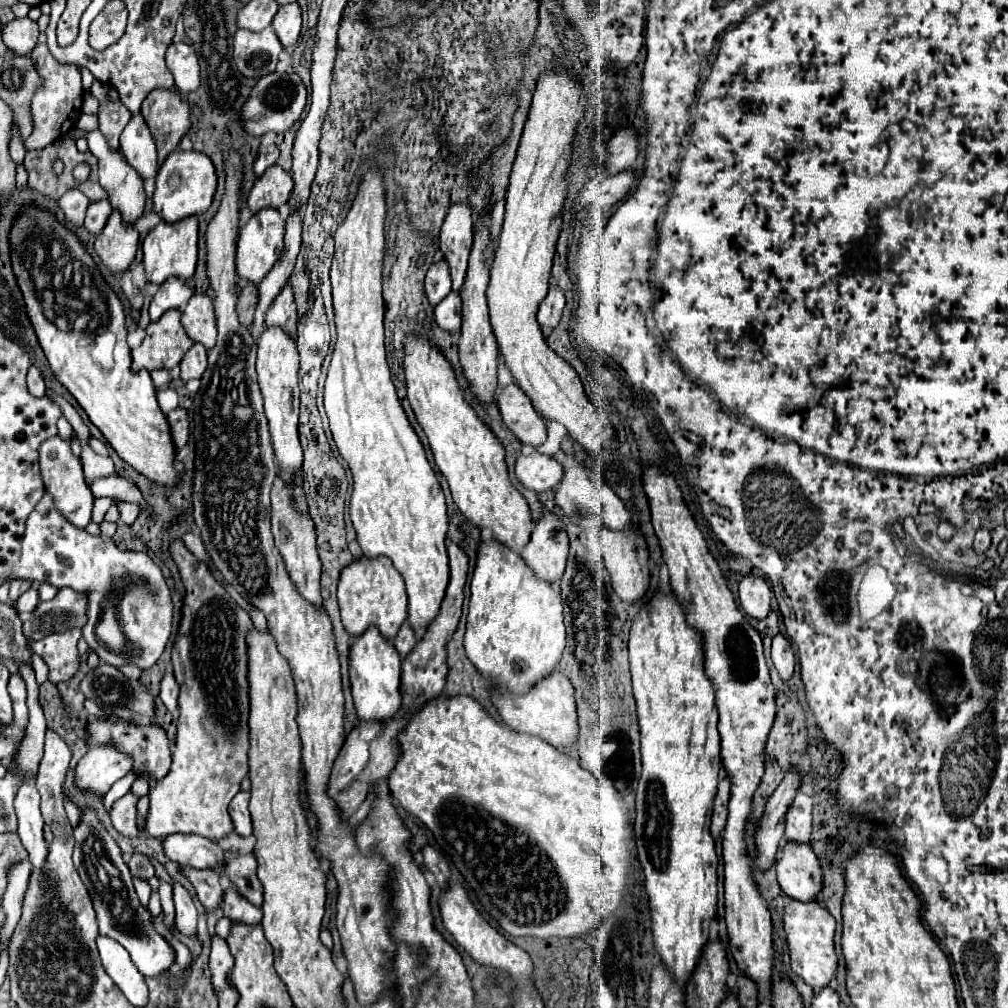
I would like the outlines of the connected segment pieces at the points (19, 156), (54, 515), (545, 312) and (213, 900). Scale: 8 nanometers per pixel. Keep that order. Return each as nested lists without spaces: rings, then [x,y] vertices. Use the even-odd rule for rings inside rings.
[[[18,139],[10,141],[10,157],[12,157],[12,161],[14,161],[16,165],[22,165],[22,161],[24,161],[24,153],[26,153],[26,149],[24,149],[22,141],[18,141]]]
[[[44,495],[36,509],[30,513],[22,543],[22,555],[16,571],[10,577],[32,579],[38,583],[50,583],[54,587],[70,587],[78,593],[86,593],[88,609],[86,609],[86,625],[82,627],[82,637],[88,647],[100,657],[100,661],[116,667],[136,665],[142,671],[150,669],[162,655],[170,633],[172,633],[172,617],[174,605],[170,597],[170,589],[160,567],[140,551],[128,551],[114,547],[114,543],[106,543],[100,537],[88,535],[84,529],[68,523],[52,505],[52,497]],[[120,579],[128,581],[128,589],[118,601],[118,625],[122,635],[126,637],[126,649],[114,653],[96,637],[96,625],[104,609],[104,601],[110,593],[110,585]]]
[[[550,287],[546,299],[538,307],[538,323],[540,327],[556,327],[560,323],[562,311],[564,311],[564,293],[558,287]]]
[[[184,867],[184,875],[190,879],[190,883],[194,885],[200,903],[204,905],[206,911],[214,911],[220,907],[222,903],[222,895],[224,889],[218,883],[218,875],[212,869],[192,869],[192,867]]]

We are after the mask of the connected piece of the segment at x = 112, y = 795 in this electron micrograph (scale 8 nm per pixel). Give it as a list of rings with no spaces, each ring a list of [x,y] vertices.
[[[130,769],[128,775],[124,775],[122,779],[118,779],[118,783],[114,783],[114,787],[112,787],[112,789],[106,793],[106,797],[104,797],[104,805],[106,805],[108,811],[110,811],[110,807],[112,807],[112,803],[114,803],[116,799],[120,799],[122,795],[126,795],[126,793],[130,791],[132,783],[136,781],[136,777],[138,777],[138,773],[136,773],[134,769]]]

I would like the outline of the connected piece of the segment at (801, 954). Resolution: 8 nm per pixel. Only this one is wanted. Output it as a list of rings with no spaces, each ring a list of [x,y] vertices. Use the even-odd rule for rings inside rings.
[[[786,897],[784,933],[786,933],[786,943],[790,949],[790,967],[814,991],[826,987],[838,967],[838,957],[834,951],[834,929],[836,929],[836,921],[830,915],[830,911],[822,907],[820,901],[798,903],[798,899]]]

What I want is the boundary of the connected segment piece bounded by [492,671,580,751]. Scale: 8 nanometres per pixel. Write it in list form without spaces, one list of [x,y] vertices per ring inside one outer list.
[[[554,671],[550,677],[542,679],[528,695],[524,697],[512,697],[512,695],[498,695],[492,693],[494,705],[498,707],[504,723],[518,731],[518,733],[530,733],[542,737],[546,743],[550,743],[556,749],[568,749],[578,741],[580,727],[578,727],[578,709],[576,709],[576,697],[574,697],[574,685],[568,681],[568,677],[560,671]]]

